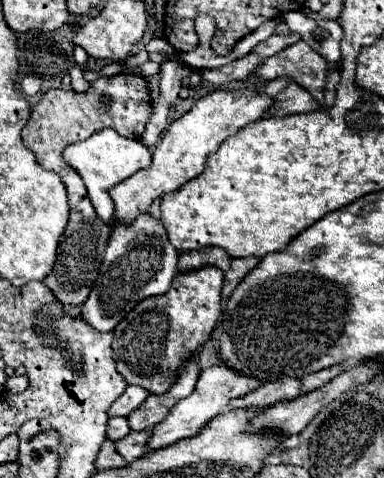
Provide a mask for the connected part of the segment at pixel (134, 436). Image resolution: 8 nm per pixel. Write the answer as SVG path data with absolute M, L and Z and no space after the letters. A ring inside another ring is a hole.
M143 430L143 432L129 432L127 438L115 442L115 450L125 458L125 462L133 462L139 456L145 454L145 442L149 440L151 430Z

